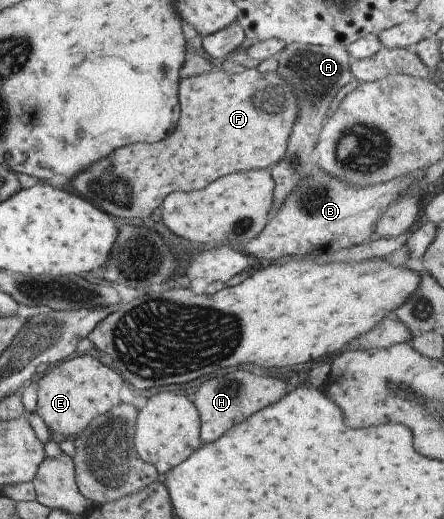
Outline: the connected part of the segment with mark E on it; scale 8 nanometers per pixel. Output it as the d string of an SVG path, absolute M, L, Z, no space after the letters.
M87 354L62 361L35 380L33 386L37 393L35 412L56 440L74 438L93 417L121 403L118 391L122 387L122 379L112 369Z

